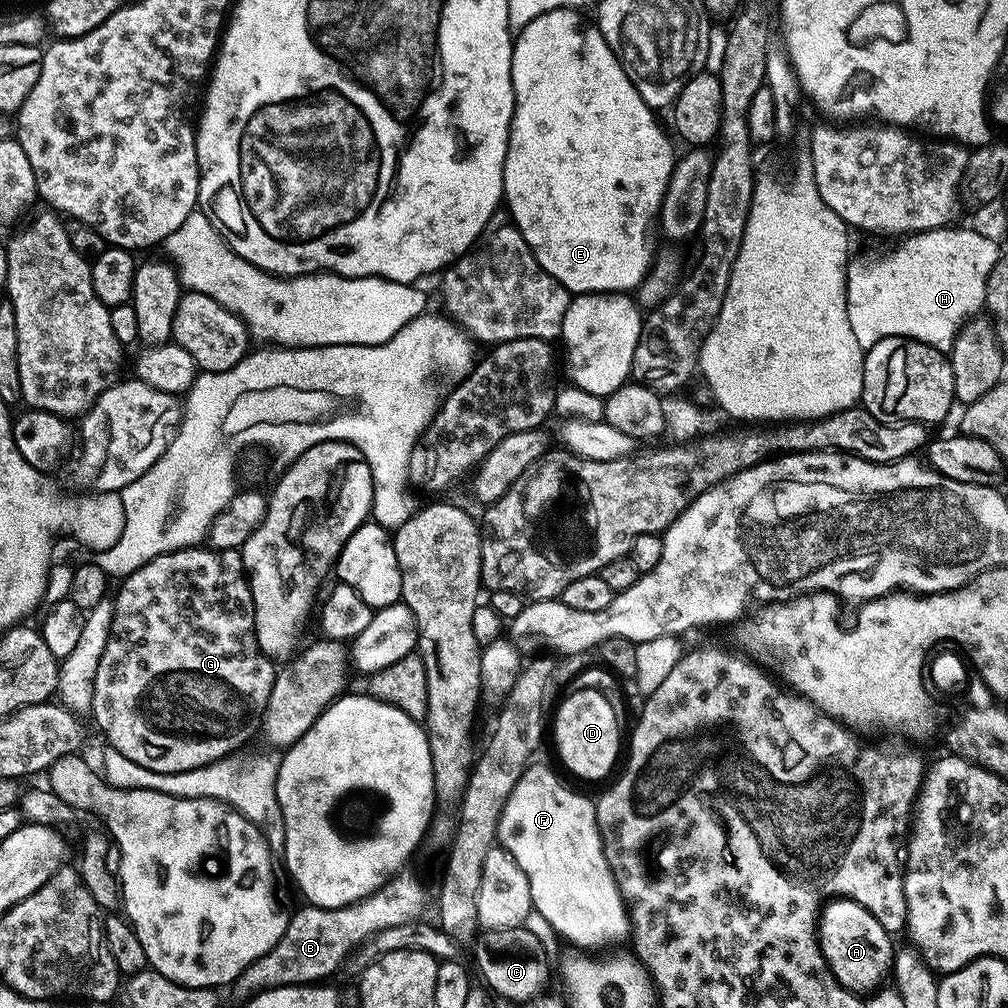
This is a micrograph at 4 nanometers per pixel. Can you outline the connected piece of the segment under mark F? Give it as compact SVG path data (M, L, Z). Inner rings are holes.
M535 764L525 768L502 810L496 830L499 847L505 848L518 862L522 874L526 874L535 915L540 915L554 931L582 946L602 944L613 937L625 939L630 932L630 913L604 857L595 803L567 788L550 769Z

